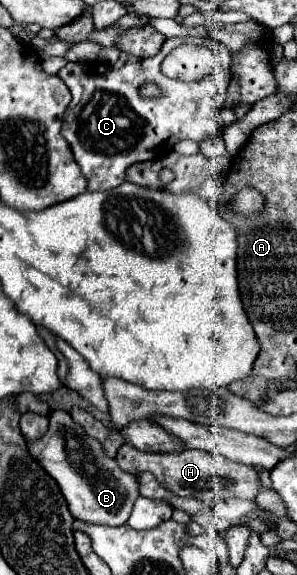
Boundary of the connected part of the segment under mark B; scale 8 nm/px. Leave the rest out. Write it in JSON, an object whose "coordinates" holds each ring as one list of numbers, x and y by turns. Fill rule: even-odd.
{"coordinates":[[57,410,49,416,49,430,45,438,41,438,35,444,29,442,29,452,37,458,37,462,41,462,47,474,55,478,63,496,67,498,69,510,75,516,75,520,81,520,87,524,103,524,103,526,121,526,127,522,133,502,139,498,135,476,123,472,113,458,103,454,101,444,85,436,81,426,77,426,67,412],[71,436,79,440,81,450,85,454,85,458,79,464,73,462,67,450,67,440]]}

